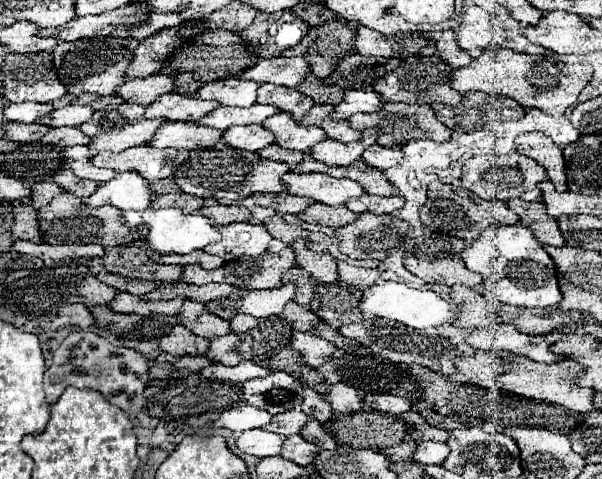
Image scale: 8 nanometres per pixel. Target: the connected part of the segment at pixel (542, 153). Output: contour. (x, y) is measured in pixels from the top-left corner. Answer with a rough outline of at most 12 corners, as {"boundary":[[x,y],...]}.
{"boundary":[[541,132],[515,140],[519,154],[543,166],[555,190],[567,190],[561,148]]}

